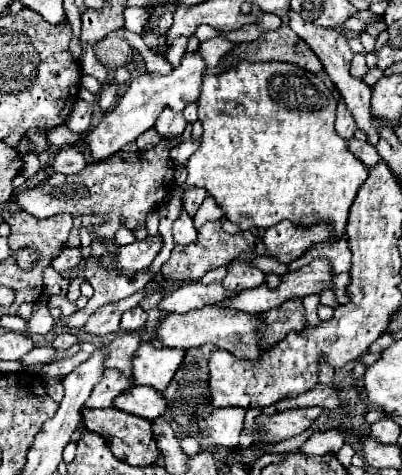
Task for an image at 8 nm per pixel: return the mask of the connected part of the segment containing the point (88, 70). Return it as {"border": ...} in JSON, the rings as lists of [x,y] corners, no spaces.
{"border":[[[80,44],[82,48],[82,54],[80,54],[80,62],[82,62],[82,72],[88,74],[88,76],[94,76],[96,80],[100,80],[102,84],[106,84],[110,80],[110,74],[108,70],[96,60],[94,56],[94,48],[88,46],[88,44]]]}

